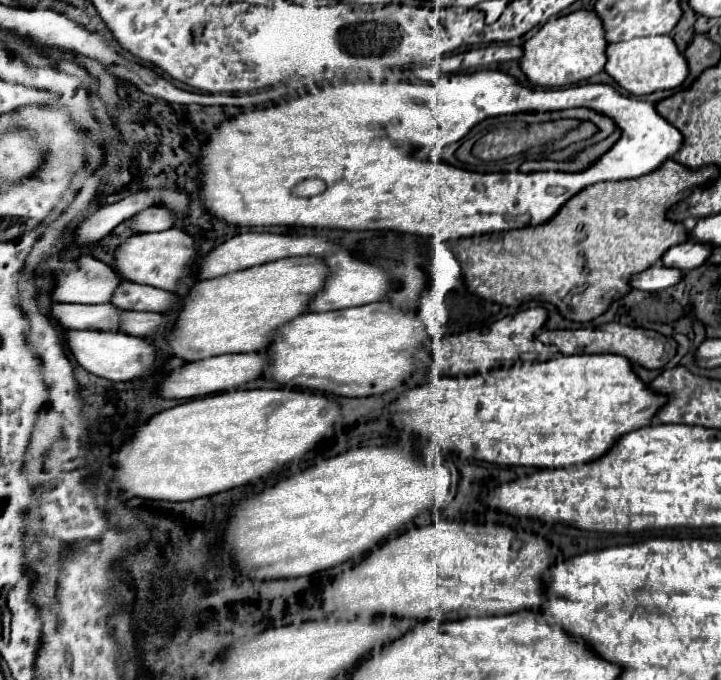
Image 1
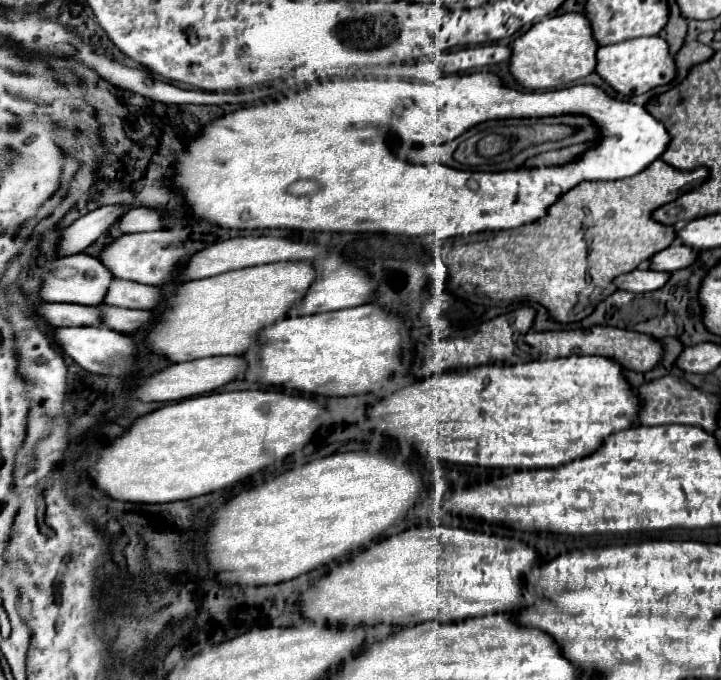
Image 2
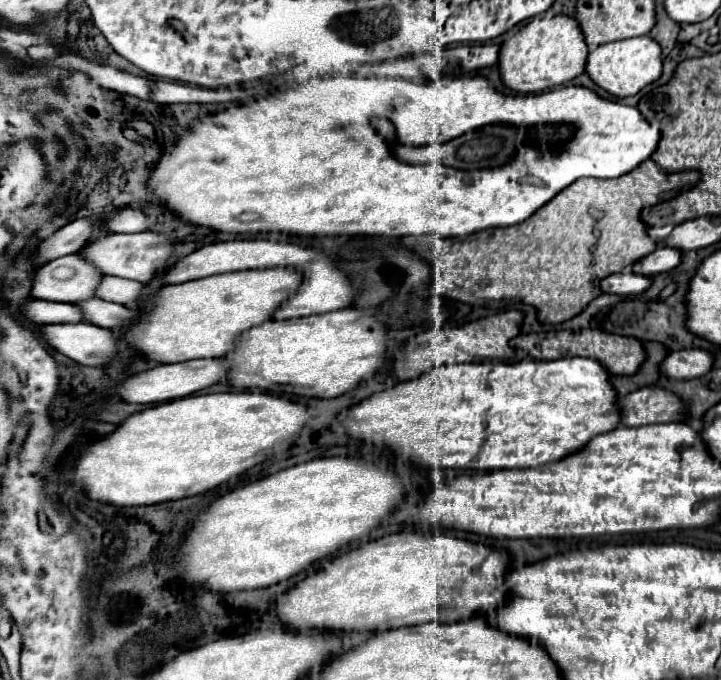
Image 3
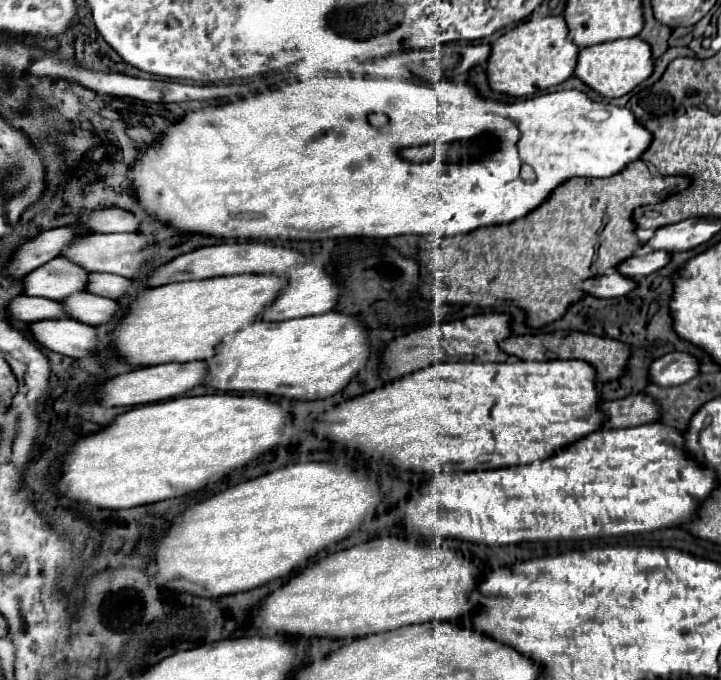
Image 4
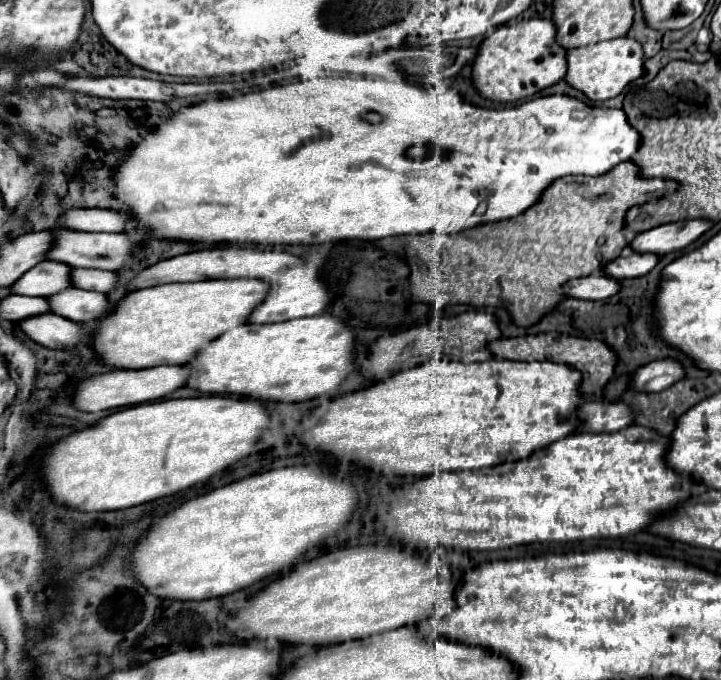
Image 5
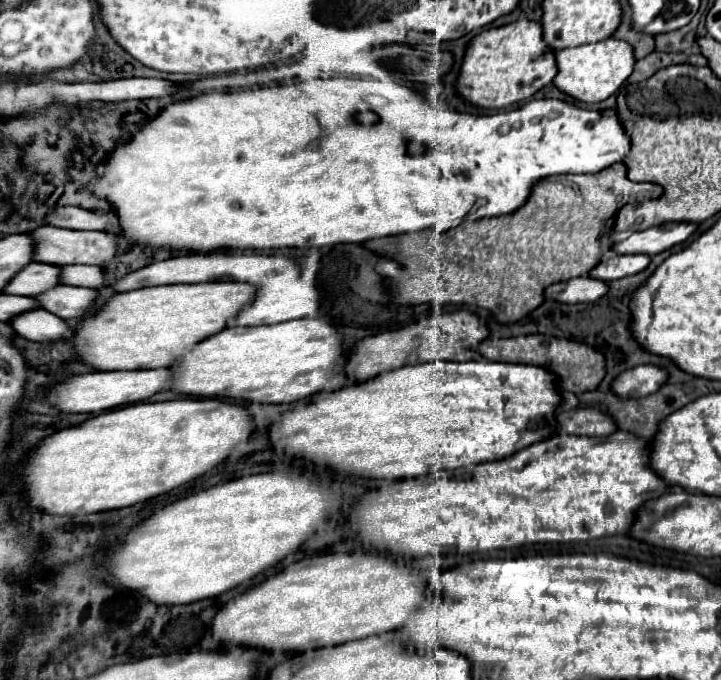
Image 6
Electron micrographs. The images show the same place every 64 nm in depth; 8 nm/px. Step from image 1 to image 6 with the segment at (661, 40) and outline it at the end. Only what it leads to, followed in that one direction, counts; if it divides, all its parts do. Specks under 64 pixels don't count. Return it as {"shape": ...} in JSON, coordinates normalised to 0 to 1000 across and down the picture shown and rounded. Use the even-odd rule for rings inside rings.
{"shape":[[[843,56],[827,65],[774,74],[771,91],[774,91],[774,112],[768,115],[768,124],[793,144],[821,153],[821,150],[835,150],[857,135],[857,129],[879,106],[882,82],[879,82],[879,68],[874,68],[871,62],[857,56]]]}

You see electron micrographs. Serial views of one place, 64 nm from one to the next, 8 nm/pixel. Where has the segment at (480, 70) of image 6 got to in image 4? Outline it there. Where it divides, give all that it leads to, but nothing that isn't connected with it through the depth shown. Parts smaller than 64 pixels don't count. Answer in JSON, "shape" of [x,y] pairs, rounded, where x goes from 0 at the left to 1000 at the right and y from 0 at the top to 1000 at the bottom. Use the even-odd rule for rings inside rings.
{"shape":[[[779,24],[760,26],[735,26],[718,41],[713,38],[699,53],[682,62],[682,79],[677,88],[677,115],[680,126],[688,135],[699,135],[716,144],[738,141],[741,132],[757,132],[763,126],[774,126],[791,112],[796,112],[796,100],[802,94],[804,71],[791,59],[788,35]]]}

